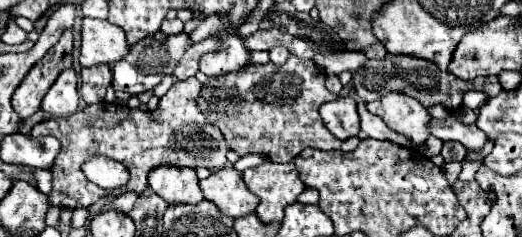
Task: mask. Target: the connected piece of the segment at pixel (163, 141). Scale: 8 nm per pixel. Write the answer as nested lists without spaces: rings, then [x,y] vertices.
[[[193,76],[185,82],[175,82],[167,94],[161,98],[159,104],[159,122],[153,122],[149,114],[141,112],[139,108],[129,108],[129,106],[115,106],[107,102],[99,102],[93,106],[85,106],[85,110],[73,114],[71,118],[57,118],[49,120],[45,118],[39,122],[31,132],[45,132],[61,140],[63,148],[57,154],[51,174],[53,174],[53,188],[47,194],[47,204],[57,206],[57,208],[87,208],[95,204],[103,194],[115,194],[119,196],[123,188],[107,192],[105,188],[99,188],[97,184],[89,182],[81,170],[81,162],[93,154],[103,154],[109,156],[123,166],[127,166],[131,178],[125,184],[125,190],[135,190],[141,194],[147,188],[147,174],[151,168],[171,164],[171,166],[205,166],[211,170],[217,170],[219,164],[213,162],[213,152],[219,148],[227,150],[225,146],[213,144],[211,136],[205,136],[201,130],[183,130],[181,128],[181,114],[177,112],[199,112],[197,110],[197,96],[201,92],[199,80]]]

